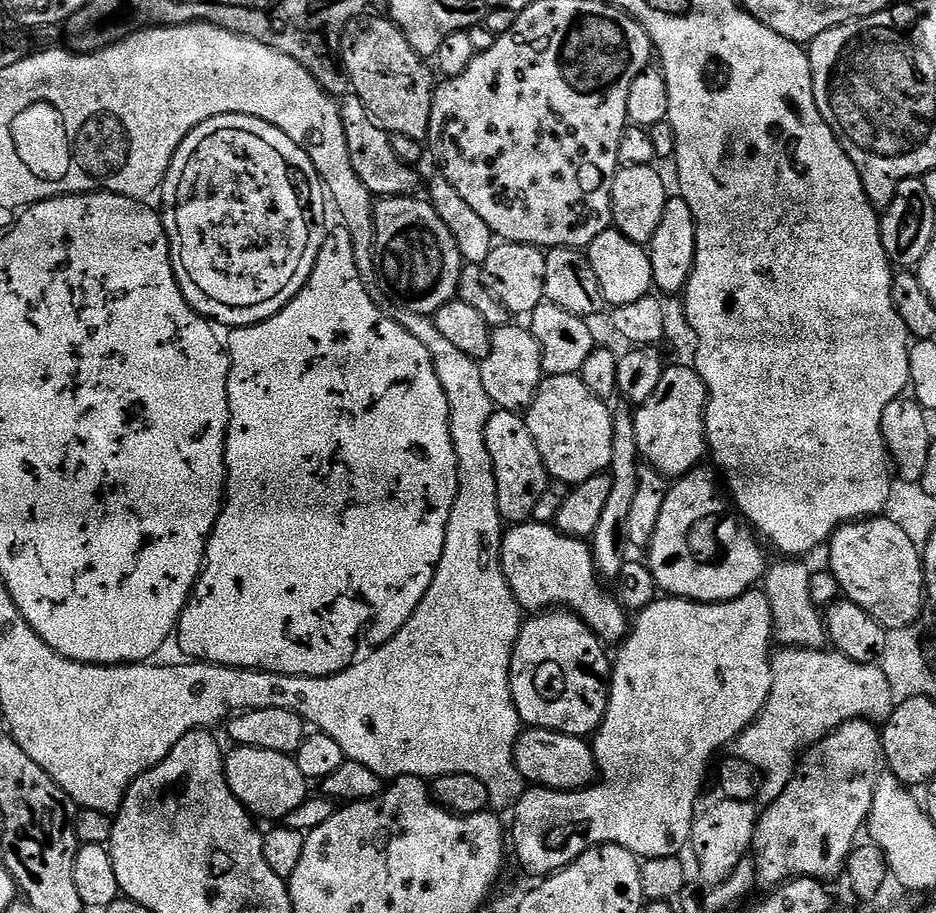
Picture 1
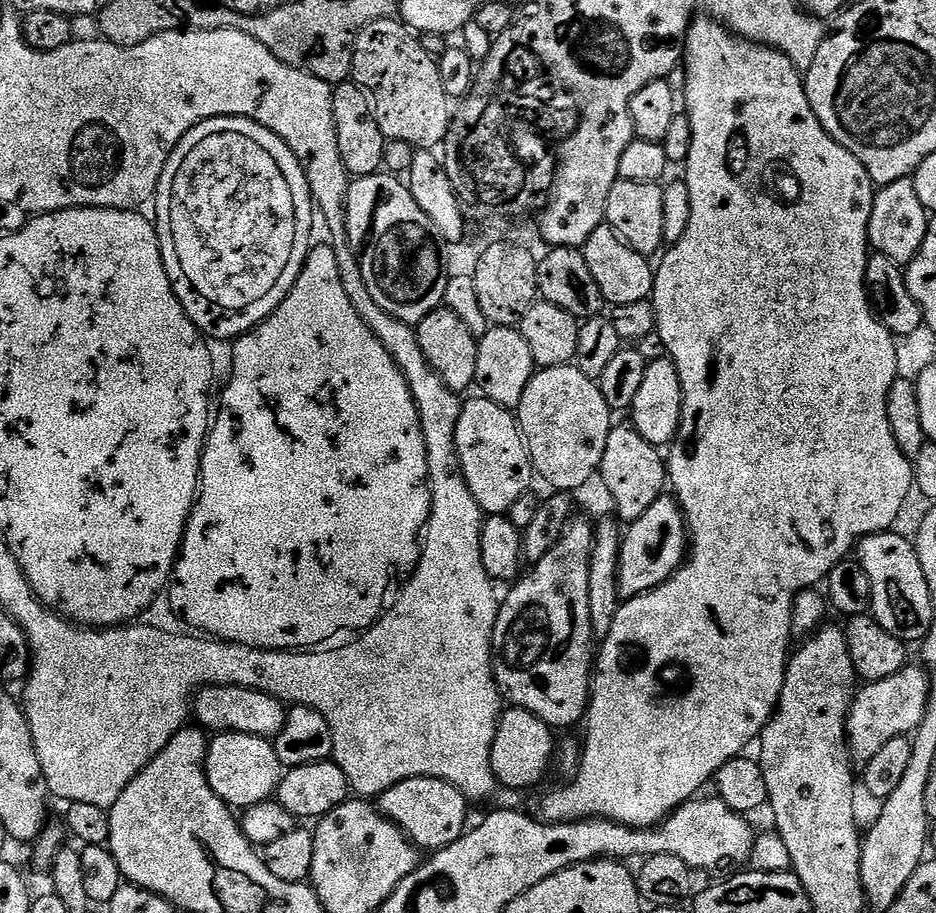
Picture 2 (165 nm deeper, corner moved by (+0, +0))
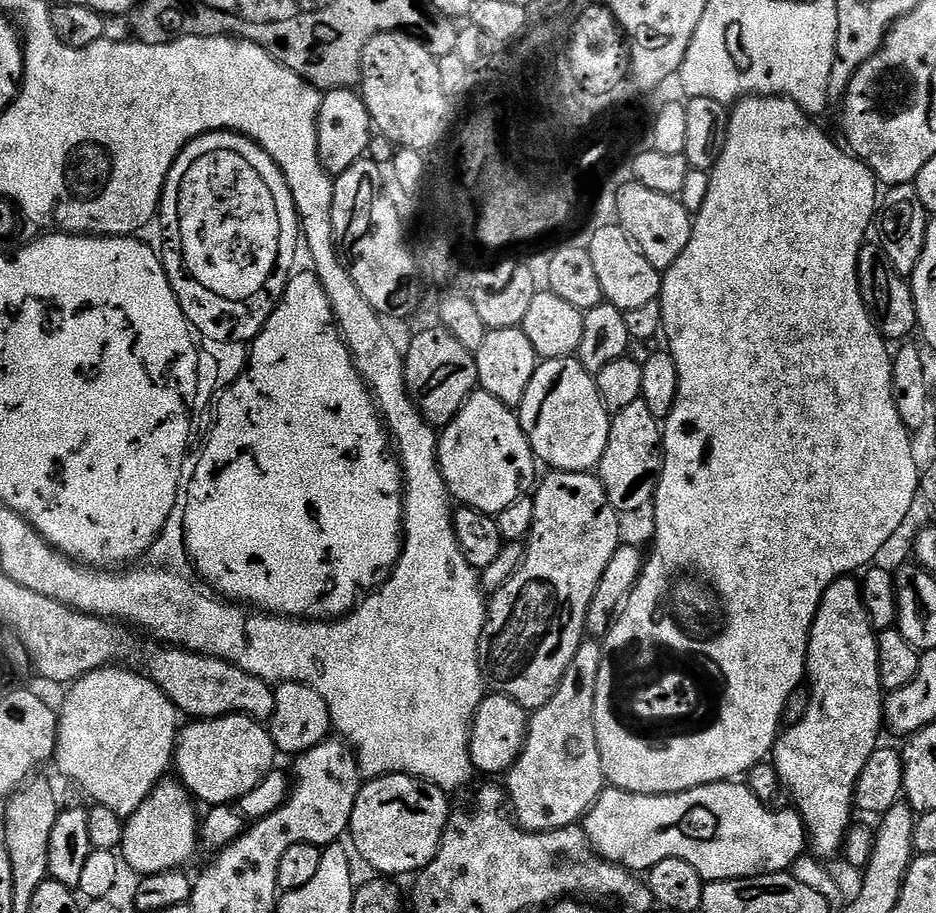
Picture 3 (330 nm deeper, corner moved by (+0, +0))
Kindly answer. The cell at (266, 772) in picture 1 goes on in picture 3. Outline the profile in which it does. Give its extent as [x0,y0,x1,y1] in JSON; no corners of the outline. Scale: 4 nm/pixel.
[174,716,278,806]

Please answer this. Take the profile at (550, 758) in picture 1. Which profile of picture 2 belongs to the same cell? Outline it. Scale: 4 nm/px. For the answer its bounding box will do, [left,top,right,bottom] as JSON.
[492,707,558,790]

